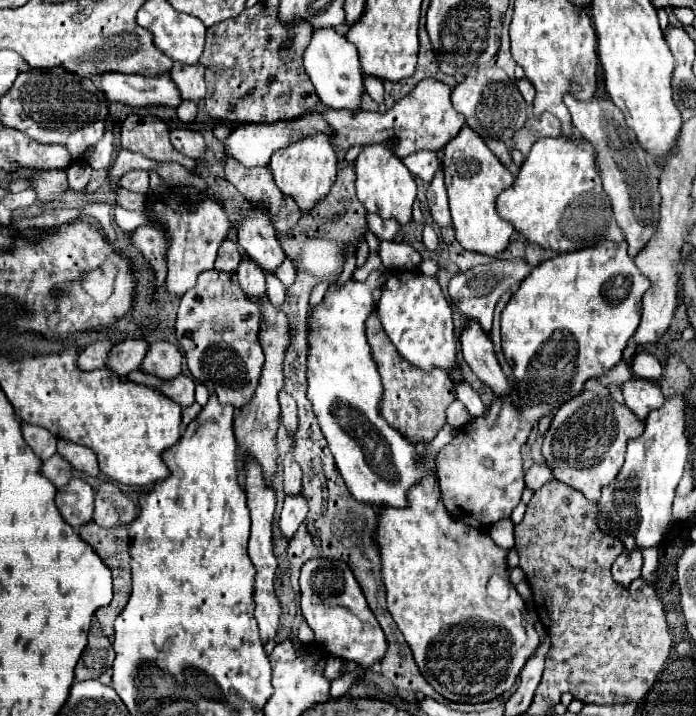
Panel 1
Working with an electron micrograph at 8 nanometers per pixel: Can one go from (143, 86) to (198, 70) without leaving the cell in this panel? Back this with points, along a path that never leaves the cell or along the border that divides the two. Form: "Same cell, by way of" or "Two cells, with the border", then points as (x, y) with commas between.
Two cells, with the border (169, 72), (171, 79), (173, 79), (173, 81), (177, 84), (177, 87), (181, 92), (182, 100)

